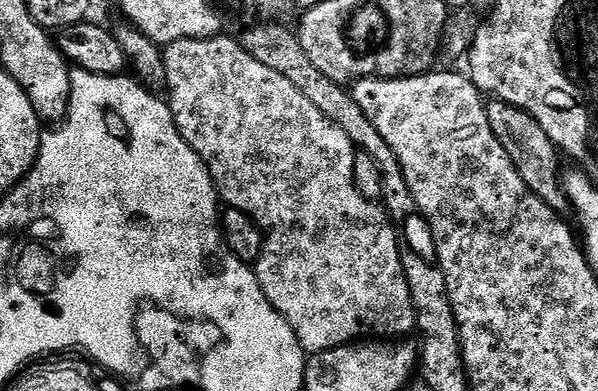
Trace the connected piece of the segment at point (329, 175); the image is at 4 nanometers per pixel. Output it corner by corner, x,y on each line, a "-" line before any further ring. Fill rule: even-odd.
227,35
218,37
199,37
198,39
182,39
164,49
164,62
166,63
166,79
168,88
166,90
166,100
169,109
172,110
172,118
176,124
176,129
186,139
188,146
196,152
198,159
208,168
208,173
216,184
216,191
219,200
227,208
237,209
250,219
264,233
264,246
260,252
260,258
254,263
254,272
266,299
290,323
290,331
298,339
300,346
304,348
305,354
321,353
337,349
340,345
351,345
357,341
365,339
404,339
416,328
416,312
414,303
410,299
410,287
406,283
406,275
402,271
402,244
396,238
397,226
391,217
384,211
383,204
375,201
367,201
358,191
354,183
354,159
358,152
352,140
342,131
342,127
335,125
290,79
283,75
278,75
278,71
273,71
271,67
266,67
263,63
258,63
254,55
250,55
244,50
243,44

